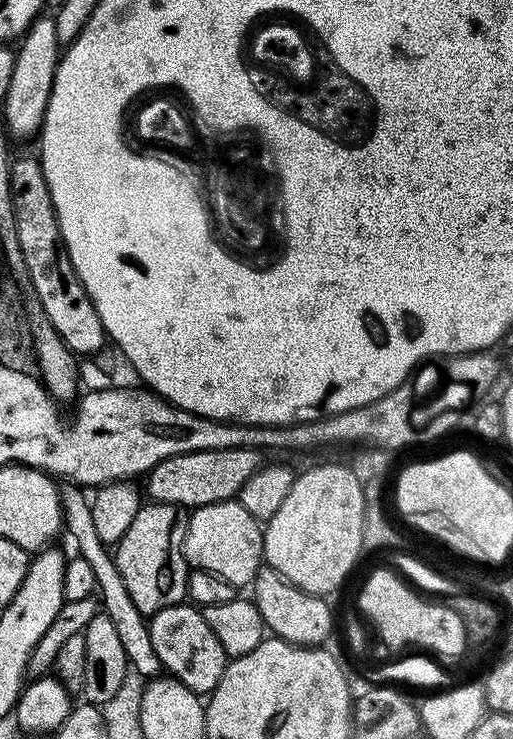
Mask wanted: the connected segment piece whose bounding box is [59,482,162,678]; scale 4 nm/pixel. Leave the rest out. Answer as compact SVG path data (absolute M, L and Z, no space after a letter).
M64 482L59 485L60 505L64 511L65 533L76 539L78 555L86 558L94 569L94 578L96 579L96 592L98 593L99 603L102 605L103 615L114 622L114 631L122 642L122 650L126 650L126 658L131 668L145 678L156 678L161 675L162 669L160 659L154 646L150 642L150 630L148 629L148 620L134 606L134 598L130 598L130 590L126 590L126 582L122 582L122 574L116 565L116 557L110 551L109 545L98 538L98 530L94 527L94 514L92 513L92 500L86 495L85 489L79 484Z

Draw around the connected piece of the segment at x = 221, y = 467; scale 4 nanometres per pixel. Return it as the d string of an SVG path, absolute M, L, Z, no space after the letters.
M254 448L234 450L198 450L190 454L178 454L158 462L147 473L148 492L158 504L175 504L181 510L210 506L214 502L226 502L239 497L242 486L262 467L261 453Z

